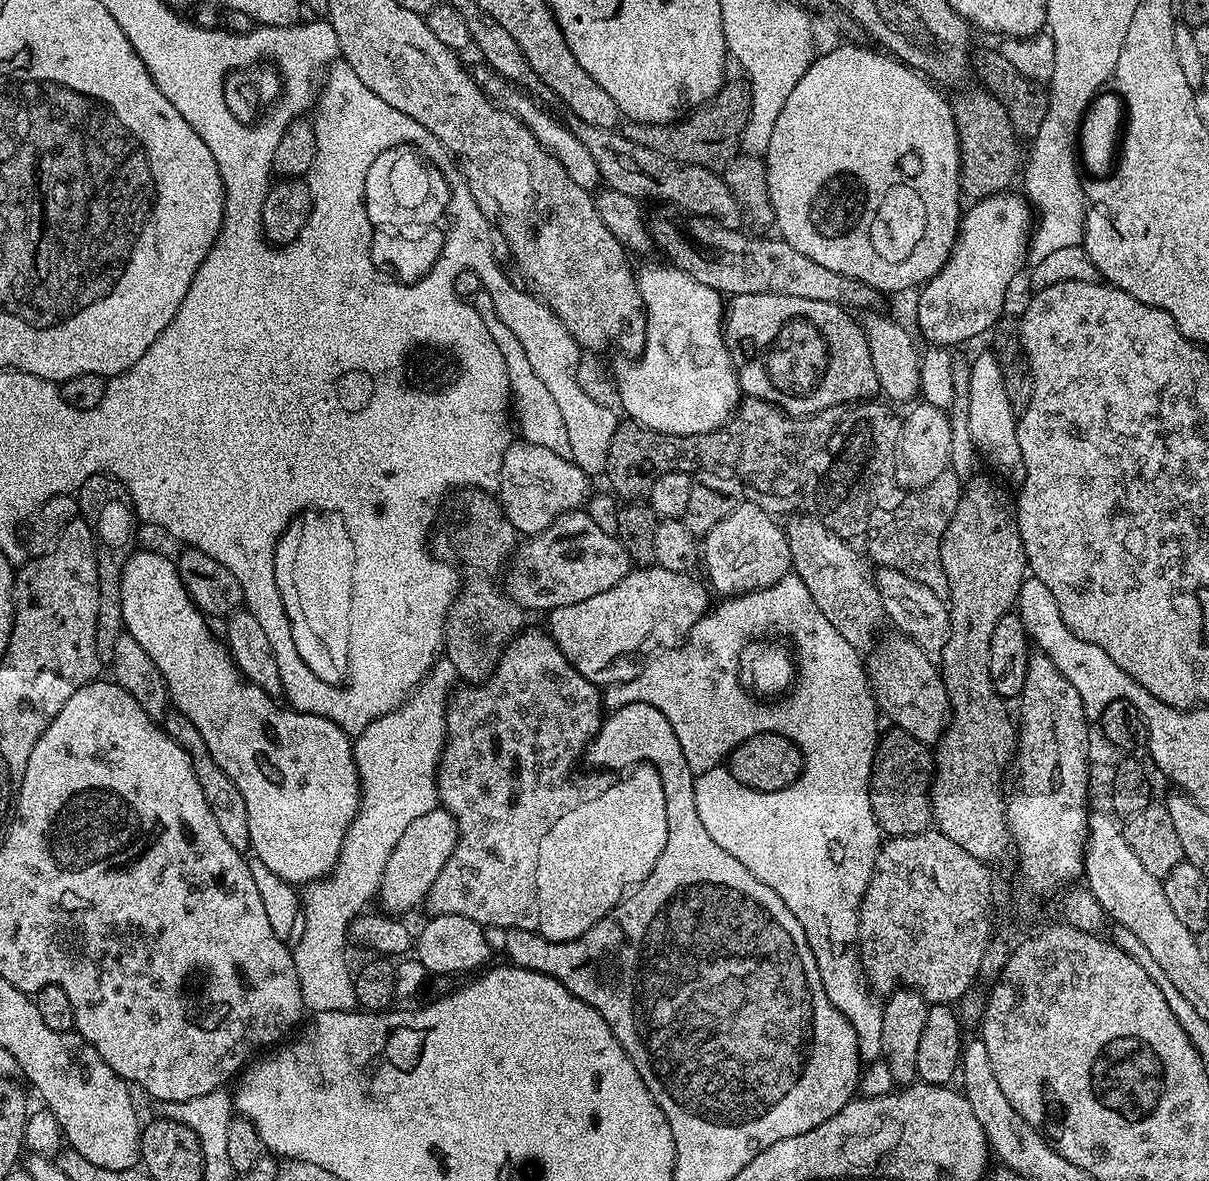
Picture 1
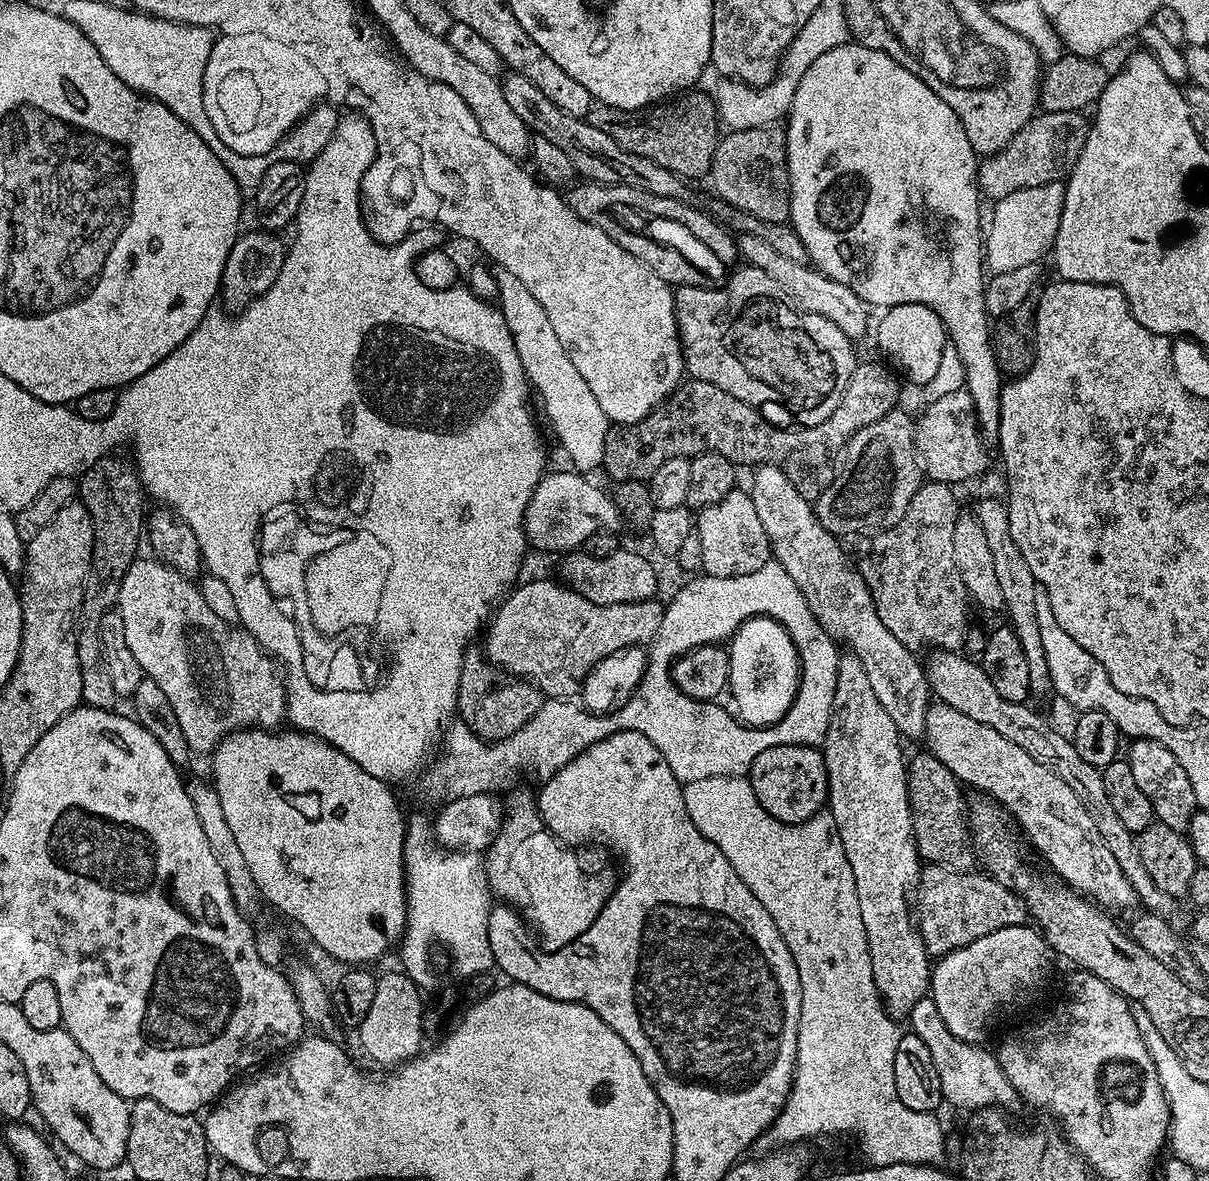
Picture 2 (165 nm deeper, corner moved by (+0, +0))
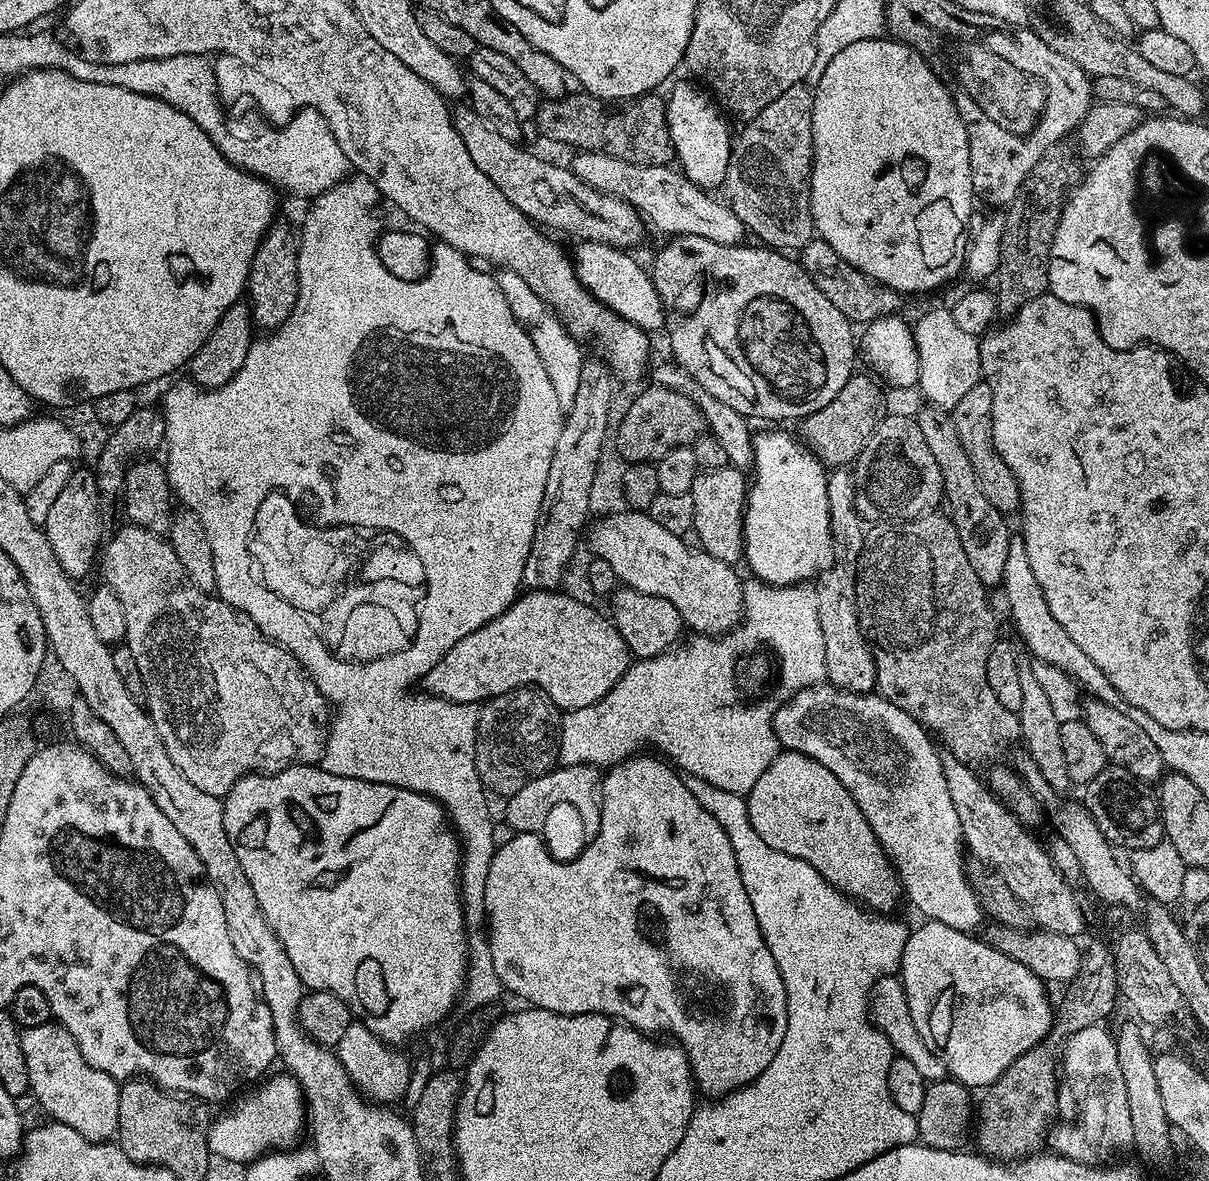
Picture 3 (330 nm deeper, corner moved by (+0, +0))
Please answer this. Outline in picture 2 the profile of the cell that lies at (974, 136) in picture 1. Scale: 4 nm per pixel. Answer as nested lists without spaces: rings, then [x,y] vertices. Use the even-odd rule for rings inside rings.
[[[1045,112],[1032,117],[1018,134],[1000,152],[983,157],[978,164],[978,183],[981,193],[995,202],[1014,194],[1014,190],[1026,190],[1030,186],[1046,186],[1046,182],[1063,181],[1074,170],[1078,154],[1088,137],[1089,121],[1085,113]]]

